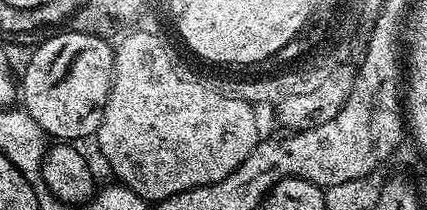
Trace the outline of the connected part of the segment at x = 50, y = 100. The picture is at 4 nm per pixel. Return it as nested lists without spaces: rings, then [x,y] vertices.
[[[69,31],[55,33],[56,36],[32,50],[28,68],[20,76],[20,100],[23,109],[51,139],[60,142],[80,142],[78,140],[82,138],[93,137],[103,120],[103,110],[110,97],[114,77],[114,48],[101,35]]]

